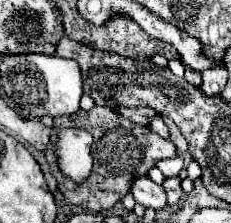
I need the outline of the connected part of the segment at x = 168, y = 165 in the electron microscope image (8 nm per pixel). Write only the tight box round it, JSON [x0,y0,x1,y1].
[156,156,184,178]

